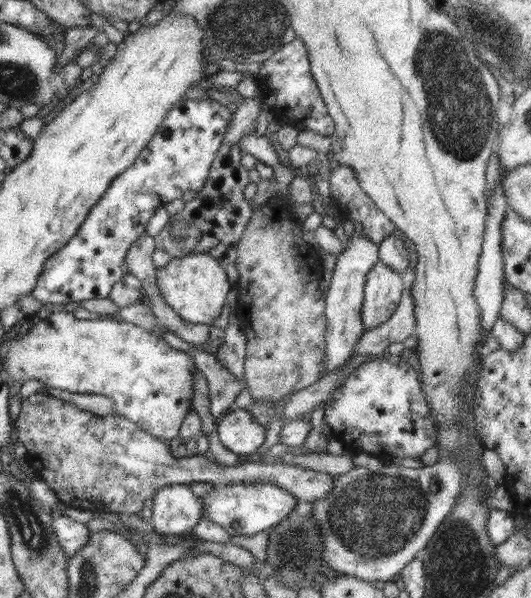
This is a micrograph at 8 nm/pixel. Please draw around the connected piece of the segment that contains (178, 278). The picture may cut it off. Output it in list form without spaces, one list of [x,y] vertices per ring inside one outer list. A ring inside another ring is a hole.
[[[208,253],[172,257],[168,264],[155,270],[156,286],[164,302],[180,318],[194,324],[207,324],[212,327],[213,322],[220,316],[226,295],[234,288],[228,282],[224,267],[219,260],[212,258]]]

